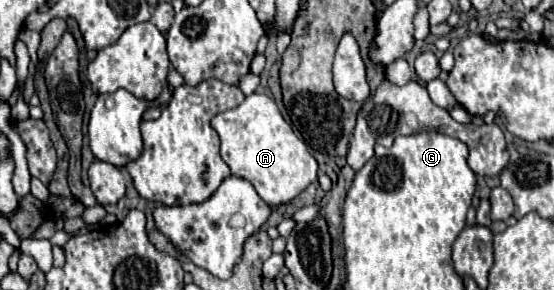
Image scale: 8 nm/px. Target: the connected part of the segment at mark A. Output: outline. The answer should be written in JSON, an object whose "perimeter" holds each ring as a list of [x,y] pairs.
{"perimeter":[[[251,93],[239,107],[217,113],[211,119],[211,127],[221,137],[221,157],[231,173],[251,181],[267,205],[289,203],[317,179],[315,157],[293,133],[269,95]]]}

